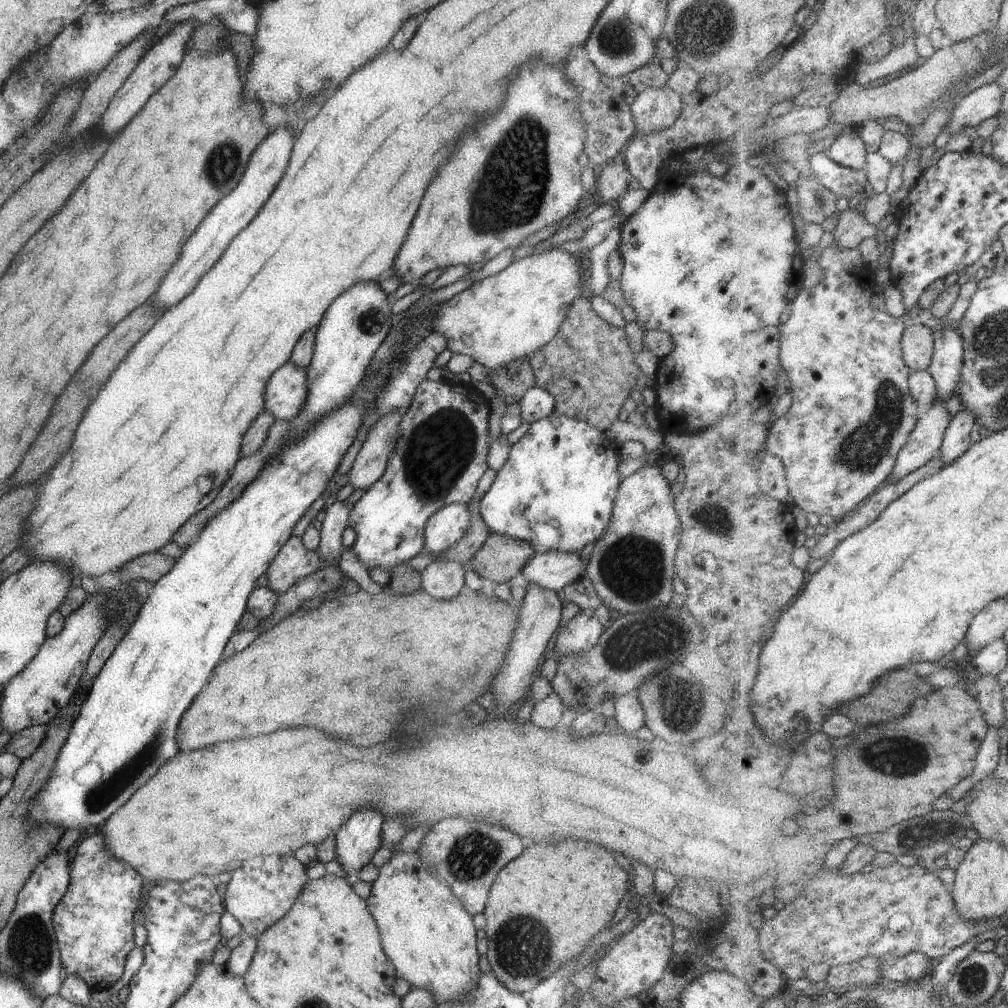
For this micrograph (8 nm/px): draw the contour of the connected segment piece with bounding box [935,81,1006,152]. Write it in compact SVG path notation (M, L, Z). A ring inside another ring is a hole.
M993 81L962 98L952 112L953 118L936 138L937 151L941 152L953 134L966 134L964 131L967 126L975 129L981 121L997 117L1005 93L1004 88Z

